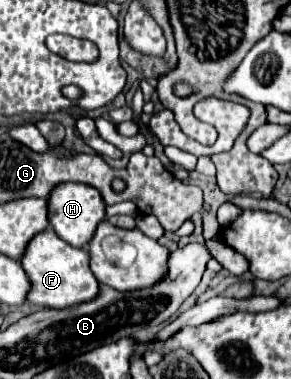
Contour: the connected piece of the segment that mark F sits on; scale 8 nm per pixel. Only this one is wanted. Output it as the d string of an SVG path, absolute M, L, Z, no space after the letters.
M47 228L31 238L19 264L23 266L23 270L31 282L27 300L37 306L43 306L43 308L77 306L79 302L87 302L87 300L95 298L95 294L99 290L99 282L95 280L95 276L89 268L87 250L67 244L65 240L61 240L55 234L53 228Z

